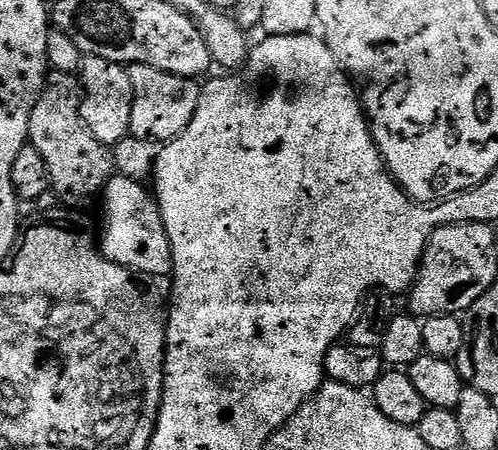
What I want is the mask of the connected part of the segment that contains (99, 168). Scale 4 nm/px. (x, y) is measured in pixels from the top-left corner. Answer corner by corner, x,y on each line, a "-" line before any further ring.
51,70
46,77
46,84
42,86
40,97
33,109
33,119
30,122
29,142
44,156
50,174
50,189
59,194
61,202
67,208
78,209
81,203
90,198
101,196
106,190
107,183
115,174
116,168
112,158
111,148
105,147
88,129
82,116
82,81
77,74
69,75
63,71

